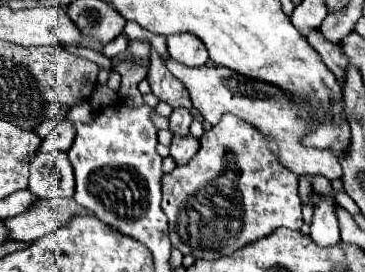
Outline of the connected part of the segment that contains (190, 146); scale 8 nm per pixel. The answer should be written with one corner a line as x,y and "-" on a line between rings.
173,135
173,143
169,149
171,149
171,157
177,161
177,165
185,165
197,153
199,139
193,135
183,135
183,137

